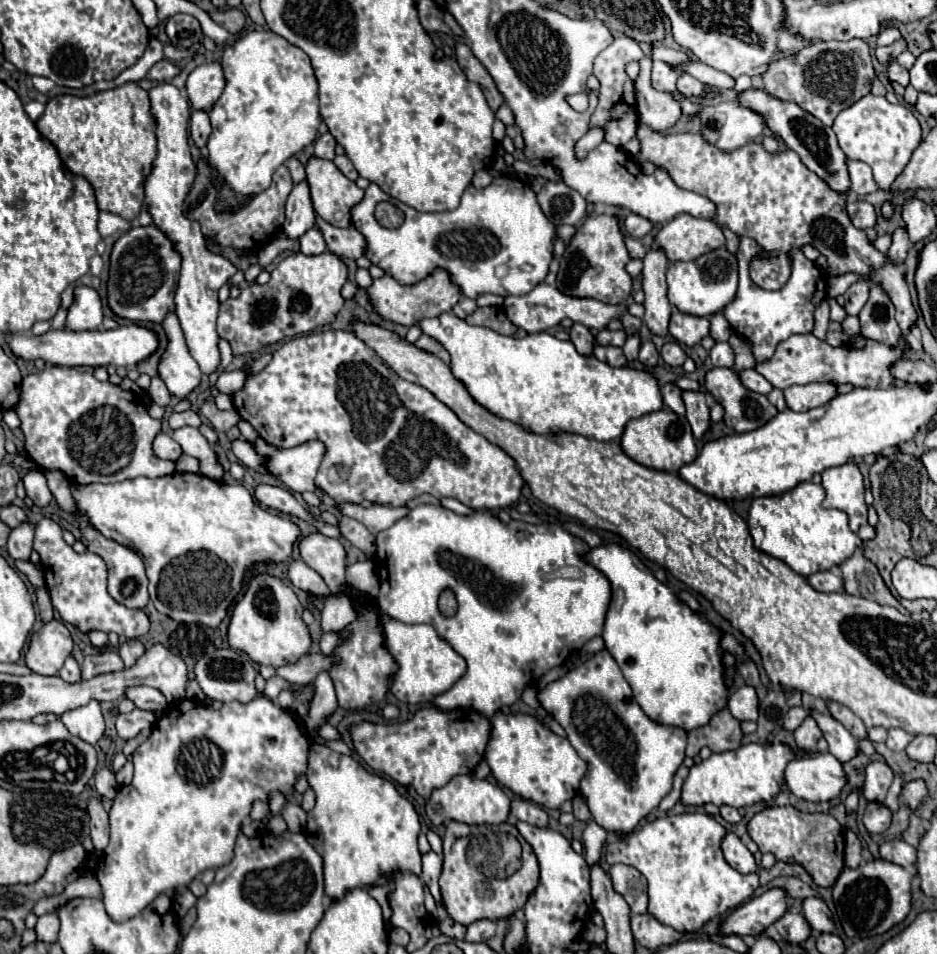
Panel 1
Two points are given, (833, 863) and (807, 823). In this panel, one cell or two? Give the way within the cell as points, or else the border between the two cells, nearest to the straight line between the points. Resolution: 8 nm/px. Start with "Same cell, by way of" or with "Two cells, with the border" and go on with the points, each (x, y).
Same cell, by way of (823, 845)

